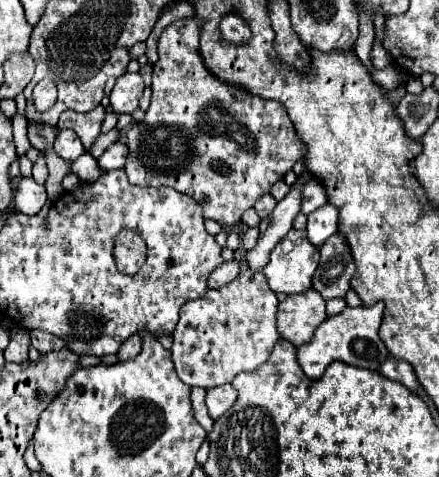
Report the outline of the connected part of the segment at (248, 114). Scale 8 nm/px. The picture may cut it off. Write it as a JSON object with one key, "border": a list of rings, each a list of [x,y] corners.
{"border":[[[181,18],[181,20],[175,20],[173,24],[169,24],[161,38],[159,38],[159,60],[157,64],[153,64],[153,84],[151,84],[151,90],[153,90],[153,98],[151,98],[151,106],[149,110],[145,112],[145,120],[137,122],[131,130],[127,130],[127,146],[129,146],[129,156],[127,156],[127,164],[125,164],[125,172],[129,176],[129,182],[131,184],[137,184],[137,186],[171,186],[175,188],[177,192],[181,194],[189,194],[195,198],[195,202],[199,202],[203,206],[203,214],[205,218],[213,218],[215,222],[219,222],[221,226],[225,228],[231,228],[235,224],[241,222],[241,216],[245,210],[249,210],[257,198],[261,198],[265,192],[271,190],[271,186],[281,180],[285,176],[285,172],[289,172],[293,168],[293,164],[297,160],[303,160],[305,154],[307,154],[307,146],[301,142],[301,138],[297,136],[297,130],[285,110],[285,106],[281,102],[275,102],[275,100],[265,100],[265,98],[259,98],[259,96],[253,96],[251,92],[247,92],[245,88],[241,86],[235,86],[235,84],[225,84],[221,82],[203,62],[203,56],[199,52],[199,38],[201,38],[201,28],[203,28],[203,20],[201,18]]]}

